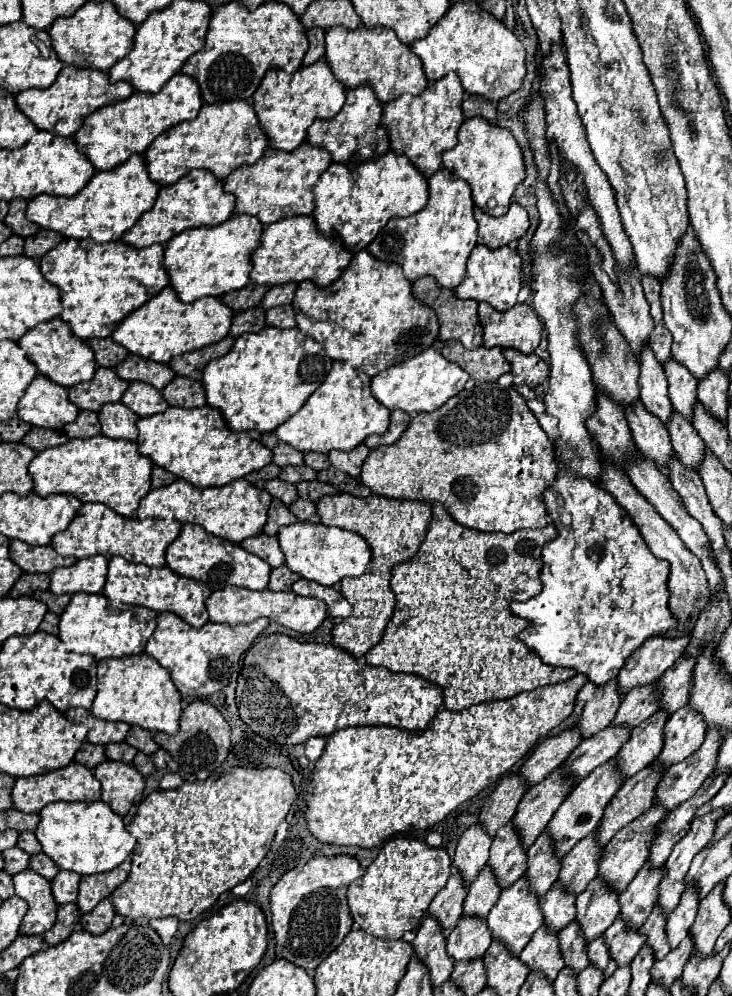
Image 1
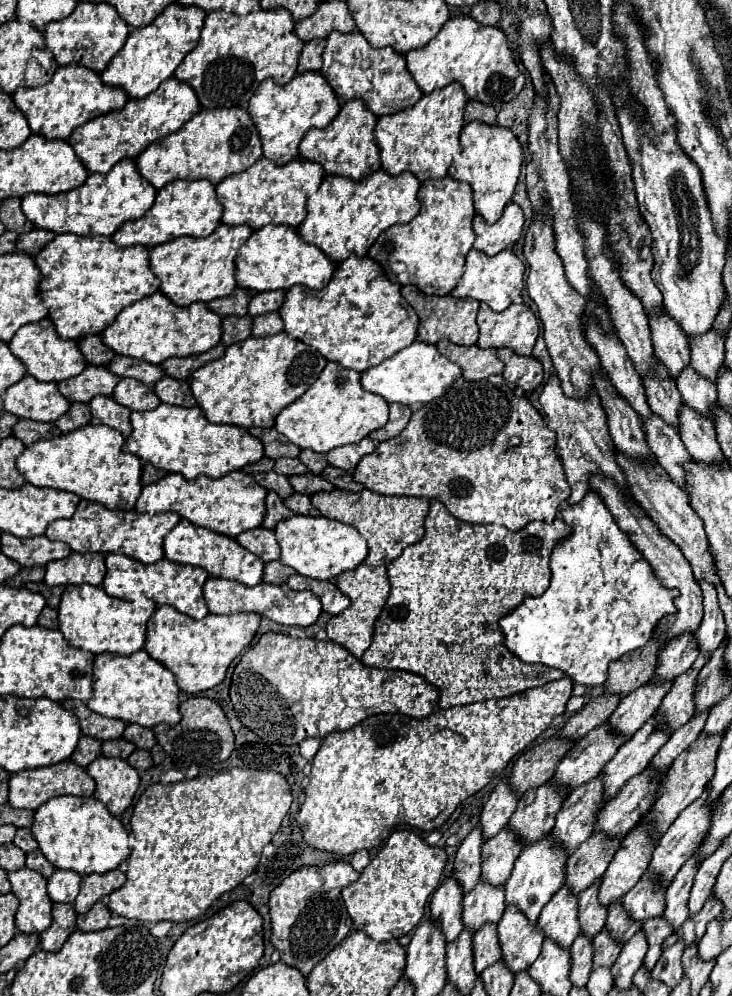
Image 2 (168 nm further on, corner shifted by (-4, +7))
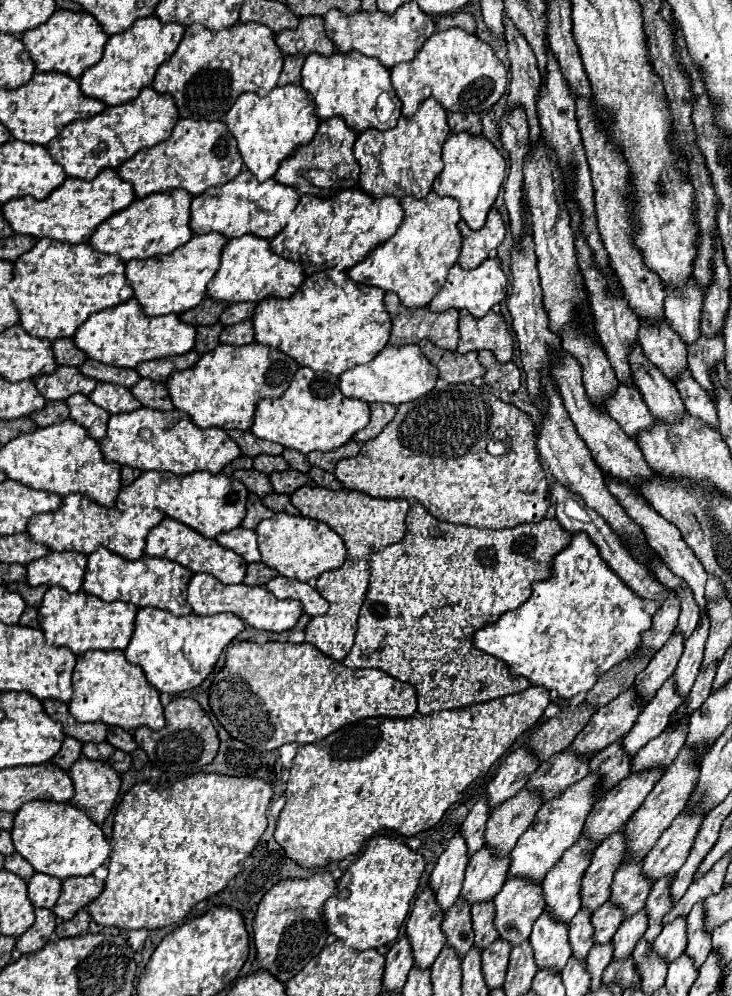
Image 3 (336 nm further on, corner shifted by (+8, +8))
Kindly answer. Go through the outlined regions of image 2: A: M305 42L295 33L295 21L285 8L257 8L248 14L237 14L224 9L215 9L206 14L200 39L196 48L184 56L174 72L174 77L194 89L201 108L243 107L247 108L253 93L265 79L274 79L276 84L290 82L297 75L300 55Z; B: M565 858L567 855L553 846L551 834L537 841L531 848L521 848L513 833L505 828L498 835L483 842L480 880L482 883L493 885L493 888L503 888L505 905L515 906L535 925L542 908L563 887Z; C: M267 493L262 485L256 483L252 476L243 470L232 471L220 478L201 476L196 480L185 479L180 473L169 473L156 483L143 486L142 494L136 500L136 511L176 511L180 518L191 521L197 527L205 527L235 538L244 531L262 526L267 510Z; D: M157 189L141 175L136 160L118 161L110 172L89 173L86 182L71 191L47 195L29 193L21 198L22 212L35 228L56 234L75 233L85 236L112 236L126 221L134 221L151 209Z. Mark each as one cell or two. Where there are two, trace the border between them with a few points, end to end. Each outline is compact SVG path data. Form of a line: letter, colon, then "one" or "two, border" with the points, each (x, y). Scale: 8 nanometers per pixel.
A: one
B: two, border (522, 848), (513, 862), (503, 887)
C: one
D: one

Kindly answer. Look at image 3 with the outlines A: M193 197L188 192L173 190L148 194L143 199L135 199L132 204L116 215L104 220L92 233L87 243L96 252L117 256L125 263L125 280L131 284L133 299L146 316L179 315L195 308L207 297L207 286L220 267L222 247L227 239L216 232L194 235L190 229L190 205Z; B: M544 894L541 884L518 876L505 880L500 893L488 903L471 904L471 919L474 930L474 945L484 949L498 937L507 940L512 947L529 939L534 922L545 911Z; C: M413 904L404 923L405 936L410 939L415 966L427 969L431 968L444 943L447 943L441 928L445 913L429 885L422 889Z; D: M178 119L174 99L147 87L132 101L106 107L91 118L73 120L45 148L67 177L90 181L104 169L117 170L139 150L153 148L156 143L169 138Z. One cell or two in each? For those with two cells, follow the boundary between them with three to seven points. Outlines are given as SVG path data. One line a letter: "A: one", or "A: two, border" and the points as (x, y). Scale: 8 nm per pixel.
A: two, border (195, 235), (165, 255), (130, 259), (125, 263)
B: two, border (493, 901), (493, 925), (499, 936)
C: one
D: one

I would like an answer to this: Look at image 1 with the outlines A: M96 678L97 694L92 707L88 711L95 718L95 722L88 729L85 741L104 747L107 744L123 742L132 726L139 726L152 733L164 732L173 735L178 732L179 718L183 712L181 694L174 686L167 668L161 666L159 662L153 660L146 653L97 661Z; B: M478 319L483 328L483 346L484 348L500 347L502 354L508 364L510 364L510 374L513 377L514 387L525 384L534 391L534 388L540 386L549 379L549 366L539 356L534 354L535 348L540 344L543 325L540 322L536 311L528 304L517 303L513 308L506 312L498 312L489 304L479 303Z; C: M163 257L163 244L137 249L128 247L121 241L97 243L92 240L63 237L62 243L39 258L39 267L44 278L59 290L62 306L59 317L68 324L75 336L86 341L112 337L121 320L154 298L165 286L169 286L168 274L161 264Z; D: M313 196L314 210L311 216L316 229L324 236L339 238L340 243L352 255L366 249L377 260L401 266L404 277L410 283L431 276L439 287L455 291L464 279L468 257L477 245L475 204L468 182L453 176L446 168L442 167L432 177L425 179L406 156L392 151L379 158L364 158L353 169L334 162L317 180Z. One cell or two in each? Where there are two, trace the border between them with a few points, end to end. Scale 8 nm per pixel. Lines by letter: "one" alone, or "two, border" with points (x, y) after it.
A: two, border (95, 719), (119, 720), (131, 726)
B: two, border (502, 349), (512, 348), (523, 353), (533, 353)
C: one
D: two, border (427, 179), (428, 195), (424, 205), (411, 215), (393, 217), (364, 248)

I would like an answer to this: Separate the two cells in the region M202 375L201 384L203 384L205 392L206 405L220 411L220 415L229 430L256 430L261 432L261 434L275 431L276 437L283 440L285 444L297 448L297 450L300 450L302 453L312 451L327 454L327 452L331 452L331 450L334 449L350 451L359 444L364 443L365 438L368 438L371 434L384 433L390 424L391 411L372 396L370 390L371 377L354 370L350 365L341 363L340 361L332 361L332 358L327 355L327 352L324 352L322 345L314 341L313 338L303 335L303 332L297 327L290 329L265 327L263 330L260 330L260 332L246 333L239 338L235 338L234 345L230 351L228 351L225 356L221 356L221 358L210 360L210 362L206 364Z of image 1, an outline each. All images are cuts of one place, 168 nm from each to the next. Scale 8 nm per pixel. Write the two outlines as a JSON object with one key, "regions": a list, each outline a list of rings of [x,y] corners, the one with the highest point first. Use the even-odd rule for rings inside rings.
{"regions":[[[[265,327],[260,332],[246,333],[235,338],[234,345],[225,356],[210,360],[202,372],[202,381],[206,405],[220,411],[220,415],[229,430],[256,430],[269,433],[296,414],[304,402],[324,382],[332,369],[333,361],[324,352],[322,345],[313,338],[303,335],[297,327],[278,329]]],[[[333,361],[324,382],[296,414],[276,428],[276,437],[302,453],[312,451],[327,454],[334,449],[353,450],[371,434],[384,433],[390,424],[391,411],[372,396],[370,379],[350,365]]]]}

